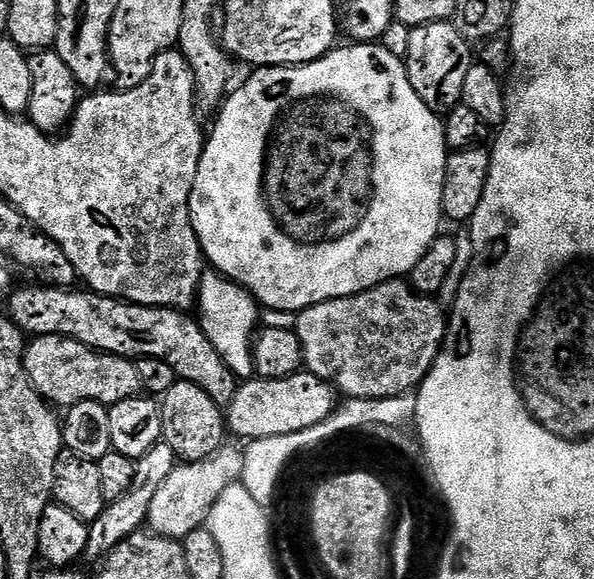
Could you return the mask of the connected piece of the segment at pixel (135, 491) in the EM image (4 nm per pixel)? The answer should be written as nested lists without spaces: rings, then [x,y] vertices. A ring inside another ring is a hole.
[[[165,442],[156,443],[142,459],[136,460],[137,472],[131,481],[131,487],[123,497],[119,497],[112,505],[106,506],[104,513],[94,523],[89,524],[89,540],[84,558],[104,560],[109,552],[122,543],[127,537],[138,534],[146,526],[149,518],[149,506],[155,493],[159,493],[159,485],[167,481],[167,477],[179,465],[176,453],[171,445]]]

